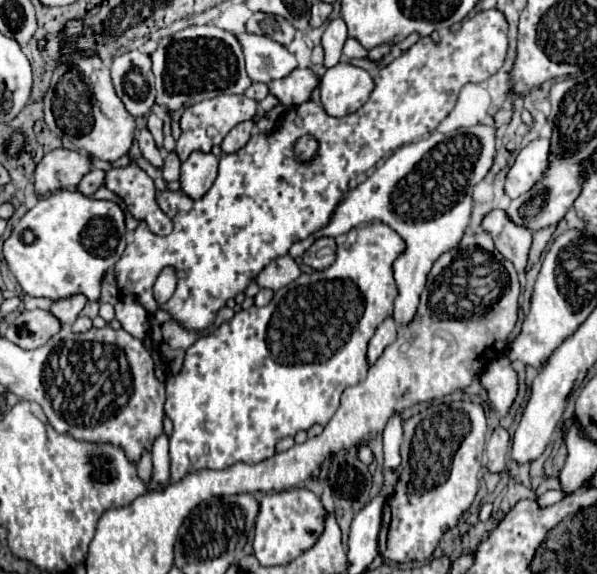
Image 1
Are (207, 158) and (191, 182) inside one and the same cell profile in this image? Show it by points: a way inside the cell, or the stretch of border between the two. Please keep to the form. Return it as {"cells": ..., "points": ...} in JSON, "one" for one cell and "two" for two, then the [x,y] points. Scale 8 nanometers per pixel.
{"cells":"one","points":[[195,174]]}

